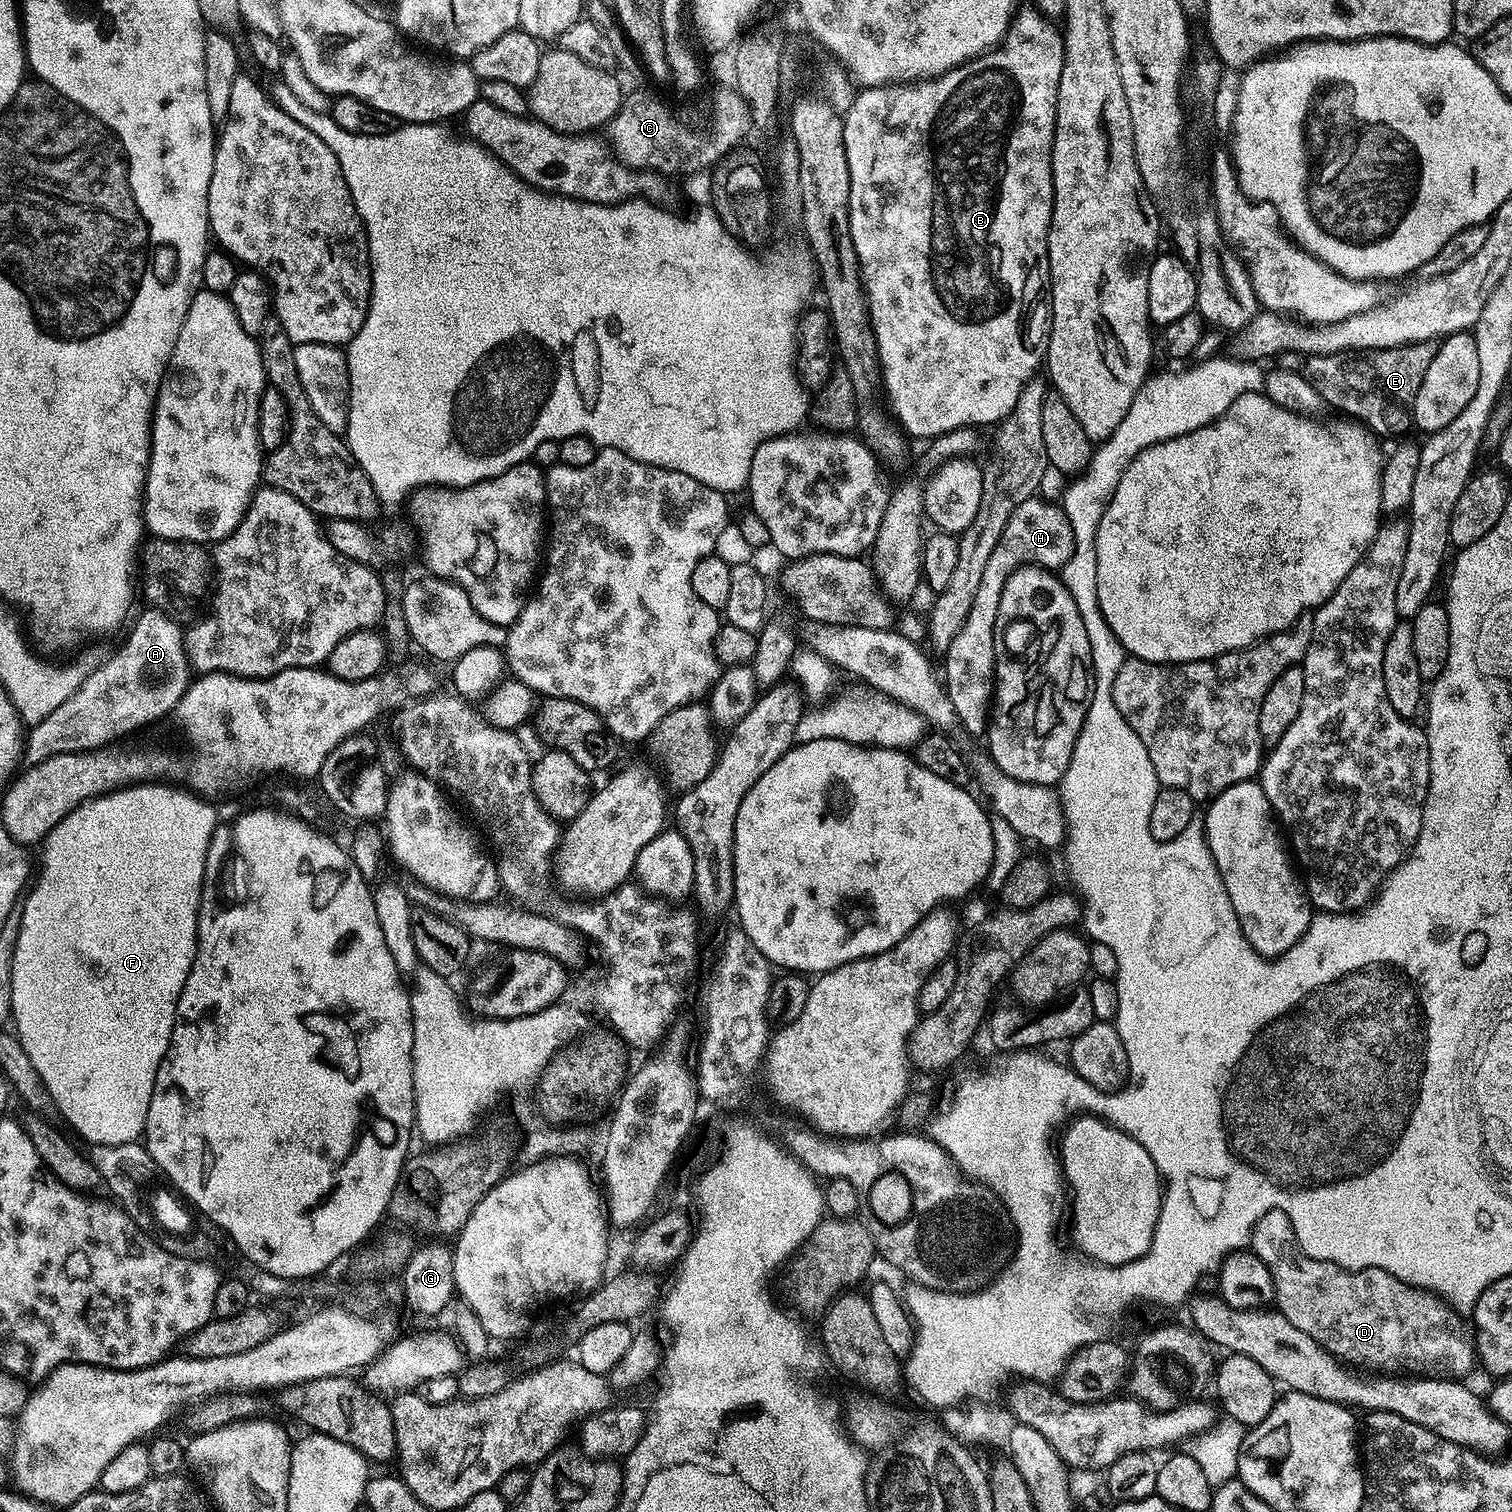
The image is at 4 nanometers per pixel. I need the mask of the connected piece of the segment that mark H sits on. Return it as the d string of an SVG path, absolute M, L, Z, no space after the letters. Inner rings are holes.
M1040 499L1022 502L1022 506L1014 510L1010 522L1006 522L1006 530L1002 530L1002 538L998 538L998 546L994 546L990 562L986 562L986 571L982 573L982 582L978 586L978 594L974 594L970 612L966 614L961 629L954 634L954 640L942 656L942 683L956 711L959 727L965 728L972 736L983 737L990 723L996 679L994 622L1006 578L1014 569L1025 566L1060 570L1066 562L1070 562L1070 556L1074 554L1074 530L1070 530L1070 522L1063 507L1059 503L1051 504L1048 500Z

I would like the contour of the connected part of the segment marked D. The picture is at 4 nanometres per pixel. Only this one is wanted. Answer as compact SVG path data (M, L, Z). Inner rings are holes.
M1270 1210L1258 1218L1252 1228L1250 1250L1270 1270L1275 1307L1339 1361L1352 1366L1396 1364L1399 1360L1440 1363L1452 1374L1468 1372L1472 1364L1474 1368L1474 1344L1469 1333L1464 1333L1461 1313L1433 1292L1410 1286L1386 1270L1349 1270L1310 1258L1296 1243L1292 1219L1282 1210Z

